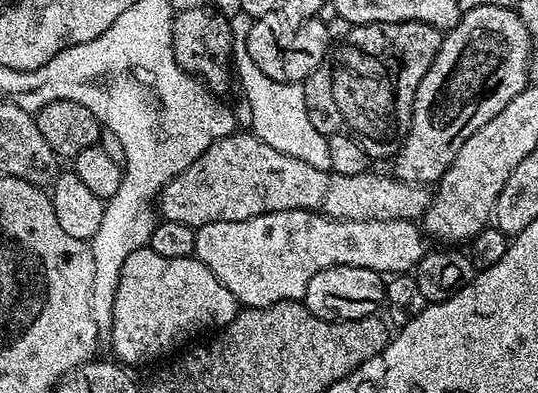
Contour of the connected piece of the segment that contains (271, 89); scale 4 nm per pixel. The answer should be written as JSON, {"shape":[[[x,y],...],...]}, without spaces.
{"shape":[[[236,29],[232,33],[231,56],[237,86],[239,82],[240,88],[247,90],[247,106],[251,109],[250,133],[257,135],[271,148],[277,148],[279,152],[297,156],[297,160],[305,160],[305,164],[313,164],[315,168],[330,170],[328,135],[317,132],[317,128],[313,128],[313,120],[309,120],[303,82],[278,82],[273,80],[273,76],[261,72],[247,51],[246,29]]]}

